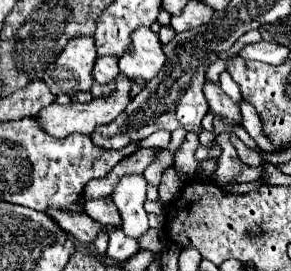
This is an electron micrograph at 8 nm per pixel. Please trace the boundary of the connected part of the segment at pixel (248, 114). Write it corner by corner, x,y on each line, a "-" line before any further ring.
242,101
242,103
240,103
240,111
242,111
242,127
250,133
250,137
252,137
266,153
272,153
272,151
274,151
274,145
262,135
262,123
260,123
260,117
258,117
256,109
254,109
250,103

